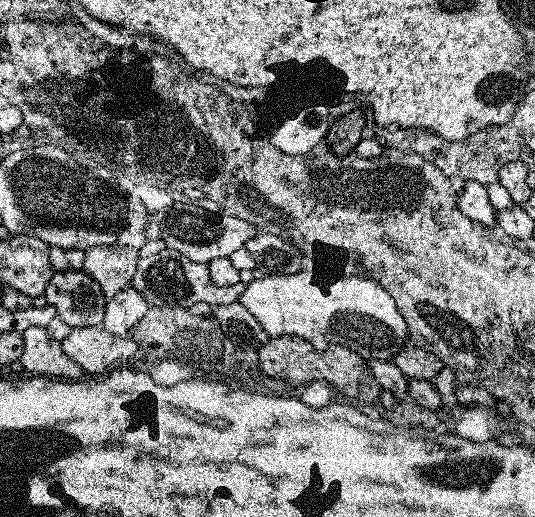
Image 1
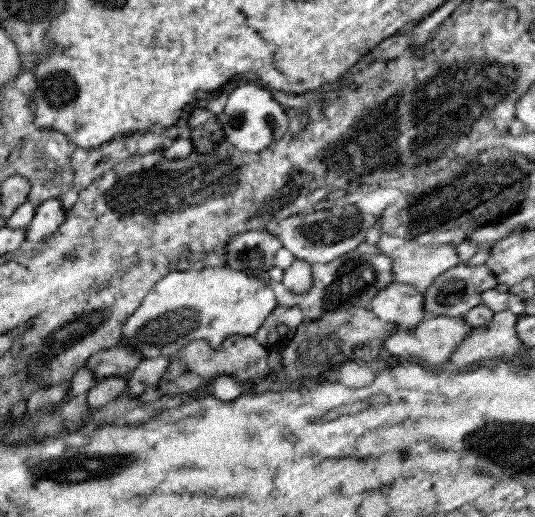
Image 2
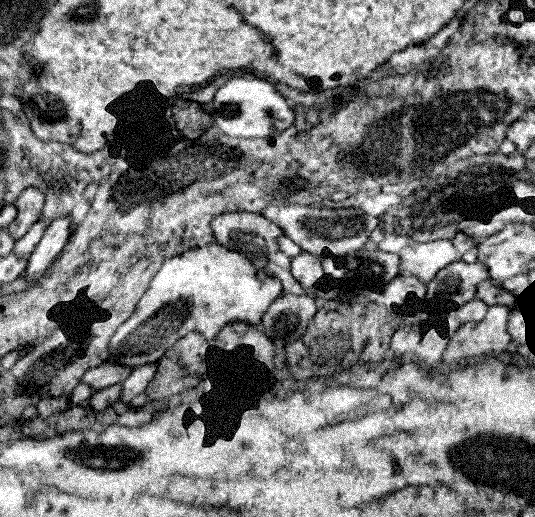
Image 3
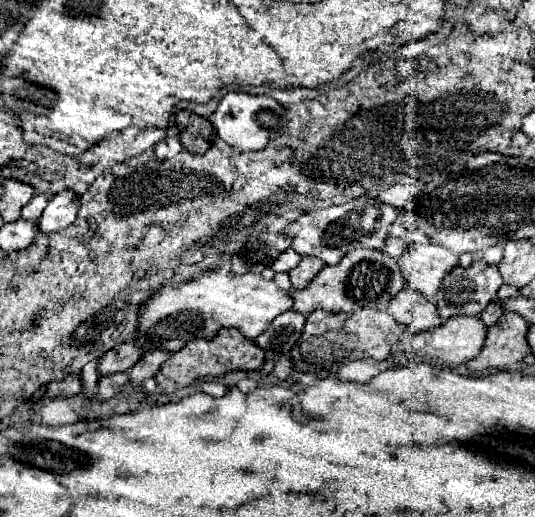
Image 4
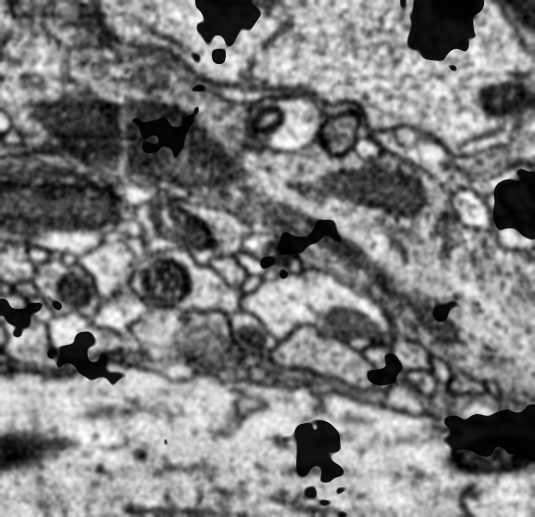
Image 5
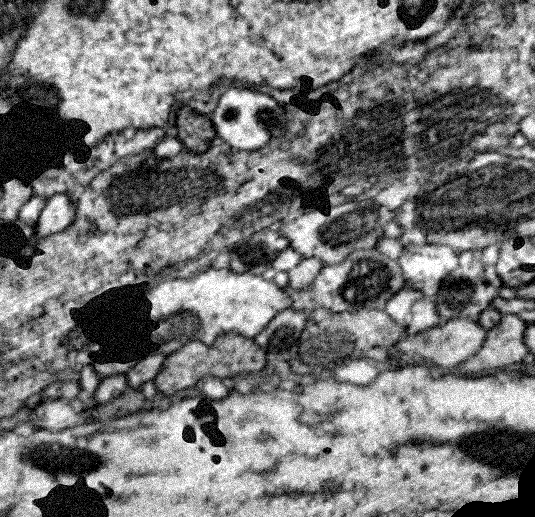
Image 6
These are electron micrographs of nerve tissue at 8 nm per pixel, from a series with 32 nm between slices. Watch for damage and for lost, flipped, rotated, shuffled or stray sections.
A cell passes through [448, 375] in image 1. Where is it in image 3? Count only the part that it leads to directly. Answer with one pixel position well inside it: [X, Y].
[82, 393]

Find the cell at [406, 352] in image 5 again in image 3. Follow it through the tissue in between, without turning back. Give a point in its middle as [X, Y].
[105, 375]

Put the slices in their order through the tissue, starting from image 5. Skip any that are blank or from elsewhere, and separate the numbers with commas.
5, 4, 6, 1, 2, 3

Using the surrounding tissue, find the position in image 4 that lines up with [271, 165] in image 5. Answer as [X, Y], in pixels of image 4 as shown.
[263, 165]

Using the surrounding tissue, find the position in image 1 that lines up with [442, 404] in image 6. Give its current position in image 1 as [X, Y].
[94, 406]

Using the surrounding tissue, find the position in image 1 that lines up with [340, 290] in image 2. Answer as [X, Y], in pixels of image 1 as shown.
[177, 287]

